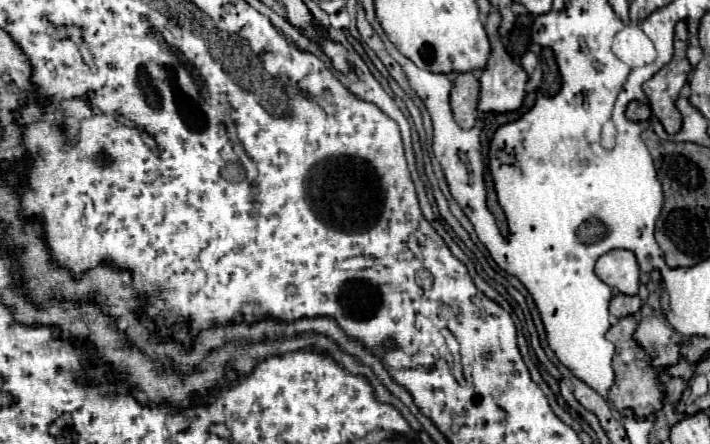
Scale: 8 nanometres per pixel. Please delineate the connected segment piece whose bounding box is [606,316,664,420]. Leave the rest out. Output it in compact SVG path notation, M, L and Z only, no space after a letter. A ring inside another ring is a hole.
M626 316L626 318L620 318L618 324L614 324L606 334L606 338L612 344L616 344L616 354L612 360L616 380L614 380L614 386L608 394L608 398L610 398L610 404L614 410L620 412L622 408L630 408L634 412L634 418L642 420L642 418L646 418L646 416L650 416L662 408L664 394L660 392L658 378L654 374L654 366L650 362L650 356L634 340L634 330L636 330L636 320L632 316Z

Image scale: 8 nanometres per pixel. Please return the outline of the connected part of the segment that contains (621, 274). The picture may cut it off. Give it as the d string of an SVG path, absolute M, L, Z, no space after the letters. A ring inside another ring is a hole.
M612 250L598 258L596 276L612 288L618 288L622 294L634 296L640 286L640 272L636 256L630 250Z

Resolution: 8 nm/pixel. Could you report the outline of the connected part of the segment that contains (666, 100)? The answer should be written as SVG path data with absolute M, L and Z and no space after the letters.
M680 20L676 24L676 36L674 36L674 56L672 60L660 68L650 80L644 82L644 94L650 100L652 114L662 122L664 130L668 134L678 132L682 116L676 110L674 102L682 90L682 86L688 80L688 74L692 70L688 58L686 58L686 48L688 48L688 28L686 22Z

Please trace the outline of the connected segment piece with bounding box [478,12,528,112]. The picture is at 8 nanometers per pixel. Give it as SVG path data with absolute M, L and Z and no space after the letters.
M492 12L486 20L486 34L488 34L492 50L490 50L488 64L486 64L486 68L482 70L482 76L480 76L480 98L478 98L478 110L480 112L512 112L512 110L518 110L522 106L522 100L524 100L524 94L526 94L528 76L522 70L522 66L514 64L512 58L508 56L508 52L504 50L500 36L498 36L498 26L500 26L500 14Z

